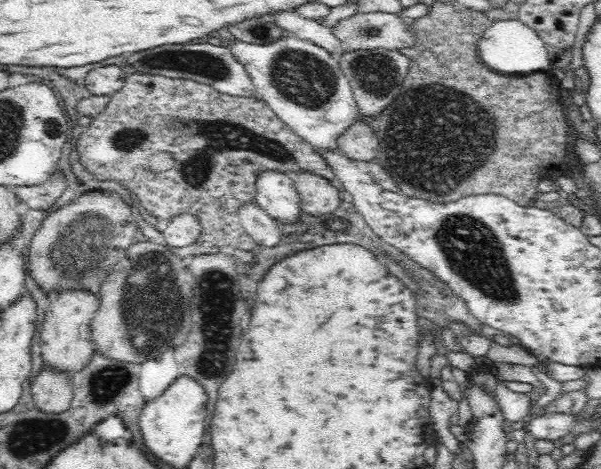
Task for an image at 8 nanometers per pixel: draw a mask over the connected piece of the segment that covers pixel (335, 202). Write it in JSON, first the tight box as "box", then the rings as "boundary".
{"box":[288,172,340,216],"boundary":[[[308,172],[289,174],[288,177],[299,196],[302,216],[333,213],[340,206],[340,191],[326,178]]]}

